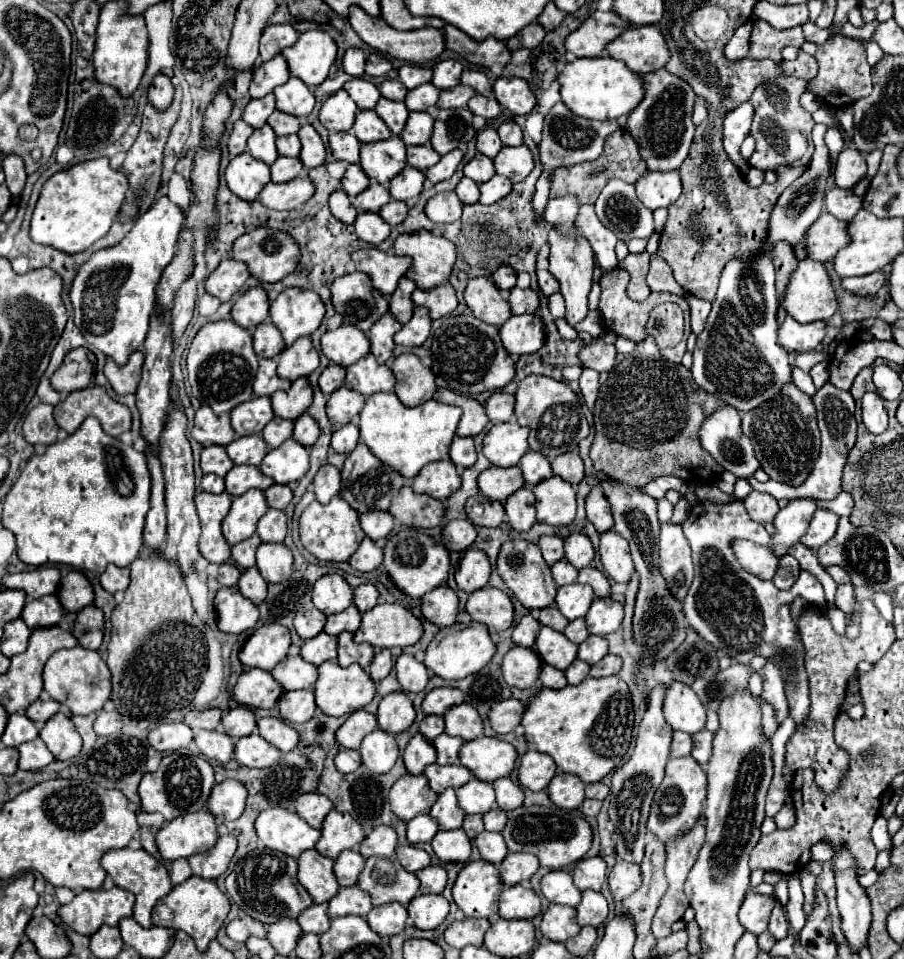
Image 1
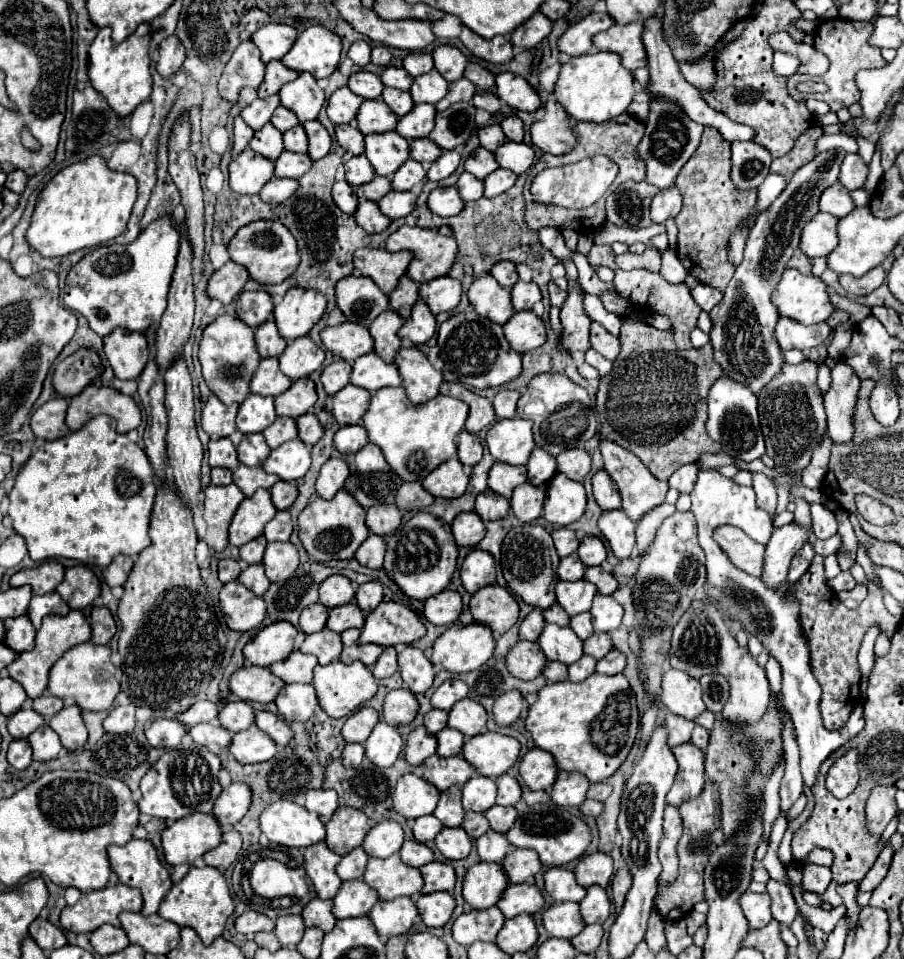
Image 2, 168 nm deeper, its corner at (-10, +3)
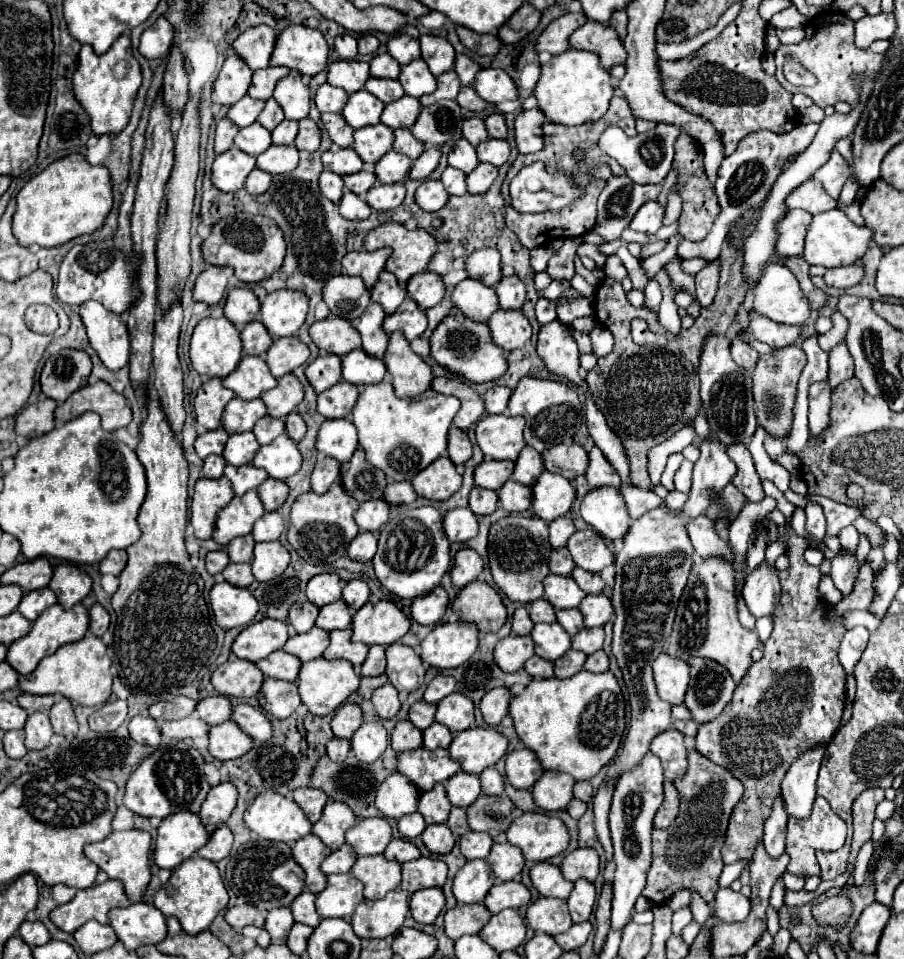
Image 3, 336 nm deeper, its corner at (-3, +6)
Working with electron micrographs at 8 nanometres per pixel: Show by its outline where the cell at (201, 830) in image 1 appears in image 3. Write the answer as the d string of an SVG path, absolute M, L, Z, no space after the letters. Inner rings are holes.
M180 811L176 815L168 815L158 827L154 861L158 867L174 869L204 847L206 841L208 831L196 813Z

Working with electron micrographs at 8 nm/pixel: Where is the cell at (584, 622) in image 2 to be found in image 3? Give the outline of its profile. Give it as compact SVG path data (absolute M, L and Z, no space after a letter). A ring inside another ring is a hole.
M558 609L556 617L558 617L558 623L568 631L570 637L574 637L576 633L580 633L580 629L584 629L580 609Z

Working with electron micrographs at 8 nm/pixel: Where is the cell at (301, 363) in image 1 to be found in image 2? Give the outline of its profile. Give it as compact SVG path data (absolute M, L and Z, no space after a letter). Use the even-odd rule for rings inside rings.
M305 336L287 344L285 352L279 356L279 368L287 378L299 380L319 370L323 364L323 358L325 358L325 352L309 336Z

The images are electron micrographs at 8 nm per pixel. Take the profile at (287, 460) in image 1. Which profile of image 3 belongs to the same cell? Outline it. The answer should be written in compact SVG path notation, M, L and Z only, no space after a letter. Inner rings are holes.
M280 435L270 445L262 445L252 463L264 469L272 479L284 481L298 473L302 467L302 455L288 435Z

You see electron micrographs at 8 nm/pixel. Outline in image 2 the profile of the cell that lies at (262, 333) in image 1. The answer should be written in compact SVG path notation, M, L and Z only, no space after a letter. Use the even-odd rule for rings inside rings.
M273 320L263 322L257 330L255 330L255 344L257 344L257 352L261 354L261 358L269 358L269 356L279 356L287 342L279 336L277 326Z

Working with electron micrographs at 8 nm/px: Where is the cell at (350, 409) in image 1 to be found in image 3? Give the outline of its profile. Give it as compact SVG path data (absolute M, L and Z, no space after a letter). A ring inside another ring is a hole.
M346 381L336 383L328 391L318 395L318 413L326 419L344 419L350 417L356 401L358 401L358 387Z

